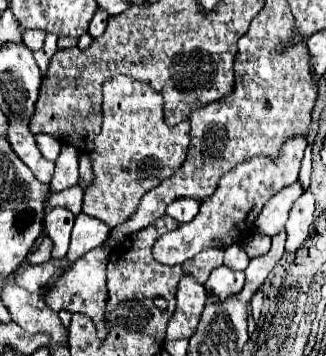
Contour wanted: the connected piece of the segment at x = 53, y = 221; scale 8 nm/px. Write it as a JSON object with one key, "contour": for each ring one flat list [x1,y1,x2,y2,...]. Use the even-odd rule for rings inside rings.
{"contour":[[52,207,44,217,44,227,48,237,54,241,52,259,64,259,68,253,70,243,70,231,74,225,74,215,70,215,70,209,64,207]]}

